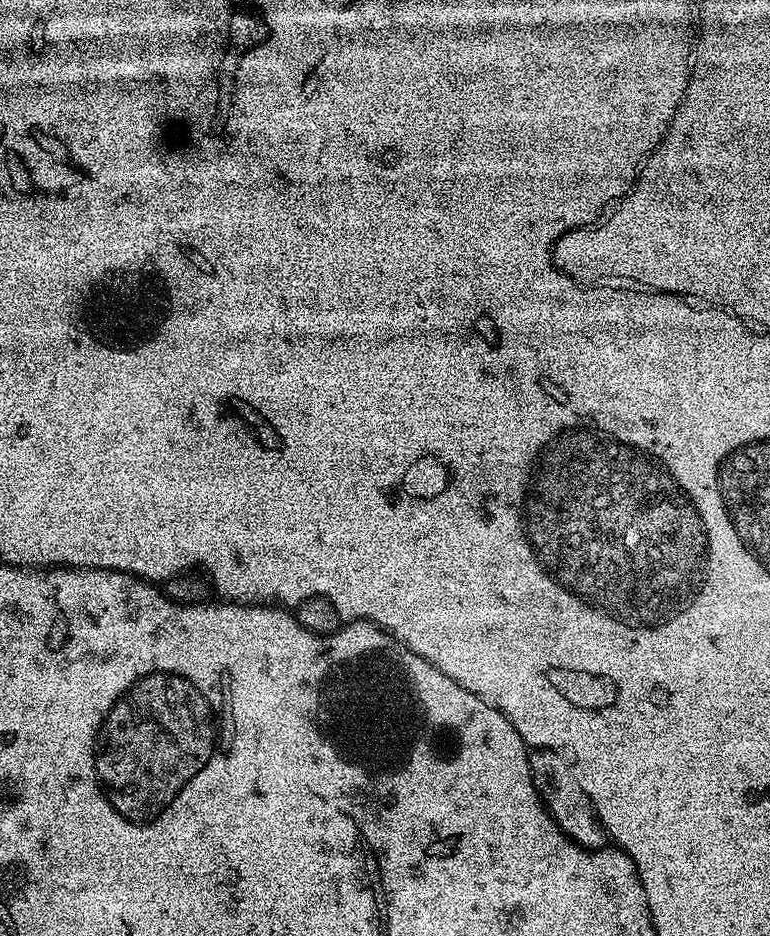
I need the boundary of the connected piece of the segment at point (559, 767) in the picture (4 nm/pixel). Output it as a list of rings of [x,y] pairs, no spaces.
[[[535,749],[529,753],[528,765],[531,767],[531,778],[540,799],[565,837],[589,851],[605,847],[607,833],[593,810],[593,803],[587,797],[586,790],[574,778],[567,761],[561,759],[556,752]]]

